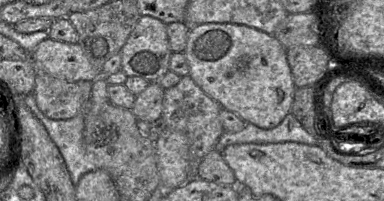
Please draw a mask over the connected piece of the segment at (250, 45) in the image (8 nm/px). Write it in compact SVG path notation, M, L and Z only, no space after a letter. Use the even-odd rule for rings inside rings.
M206 23L190 27L184 54L189 76L223 109L237 114L246 123L261 129L273 129L290 113L296 91L286 50L274 35L258 29L232 23Z

